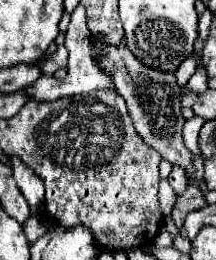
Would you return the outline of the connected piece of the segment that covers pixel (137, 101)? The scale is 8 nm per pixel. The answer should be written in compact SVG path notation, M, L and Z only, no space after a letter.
M104 44L102 54L94 60L96 66L110 76L110 80L116 86L116 92L126 100L128 114L140 138L150 148L154 148L162 156L162 160L168 160L172 166L184 168L186 176L194 180L196 168L192 164L192 152L186 148L182 140L182 126L186 118L182 116L182 94L180 94L182 88L178 86L176 76L172 72L160 72L144 66L124 44L120 46Z

